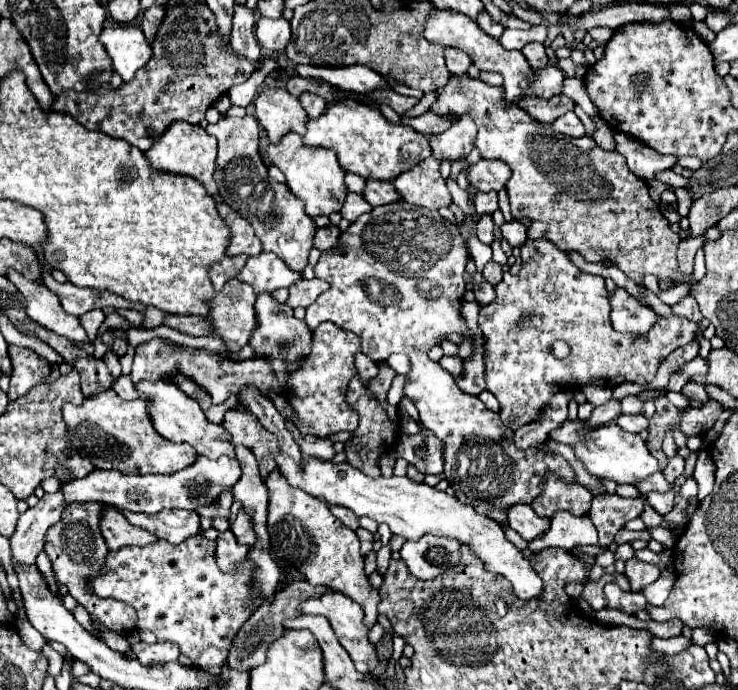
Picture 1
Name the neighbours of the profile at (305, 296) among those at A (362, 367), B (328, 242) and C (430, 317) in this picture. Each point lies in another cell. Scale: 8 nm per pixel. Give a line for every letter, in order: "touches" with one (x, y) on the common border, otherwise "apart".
A: apart
B: apart
C: touches (320, 294)

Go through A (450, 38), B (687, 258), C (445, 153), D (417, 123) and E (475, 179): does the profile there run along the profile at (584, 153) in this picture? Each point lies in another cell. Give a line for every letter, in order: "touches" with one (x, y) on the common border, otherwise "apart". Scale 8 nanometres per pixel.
A: touches (505, 97)
B: touches (678, 262)
C: touches (474, 125)
D: touches (442, 115)
E: touches (503, 162)

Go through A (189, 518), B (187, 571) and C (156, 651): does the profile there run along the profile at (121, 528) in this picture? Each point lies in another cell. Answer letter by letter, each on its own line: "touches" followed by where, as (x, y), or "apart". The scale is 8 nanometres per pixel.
A: touches (149, 531)
B: touches (133, 545)
C: apart

